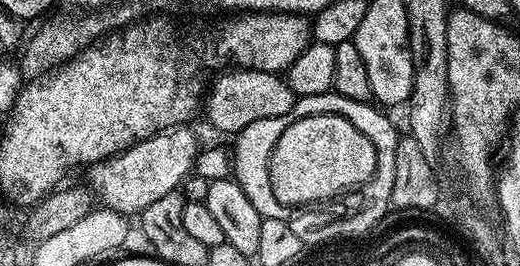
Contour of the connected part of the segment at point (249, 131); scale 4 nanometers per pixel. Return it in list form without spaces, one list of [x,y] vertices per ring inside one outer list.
[[[337,92],[322,93],[321,95],[309,95],[311,101],[304,101],[302,97],[296,100],[290,113],[276,115],[274,119],[257,119],[257,123],[249,123],[234,138],[235,149],[233,148],[233,177],[239,182],[241,191],[249,195],[249,203],[257,207],[257,211],[263,217],[269,219],[281,219],[291,221],[293,215],[292,206],[277,201],[273,195],[272,184],[270,183],[270,159],[277,141],[284,134],[285,129],[296,120],[296,118],[313,116],[311,109],[339,109],[337,116],[347,117],[349,123],[357,127],[366,139],[372,141],[376,149],[376,163],[378,178],[390,178],[397,172],[397,145],[401,136],[400,130],[395,130],[395,125],[386,117],[382,108],[376,107],[371,101],[358,101],[357,99],[345,99],[345,95]]]

